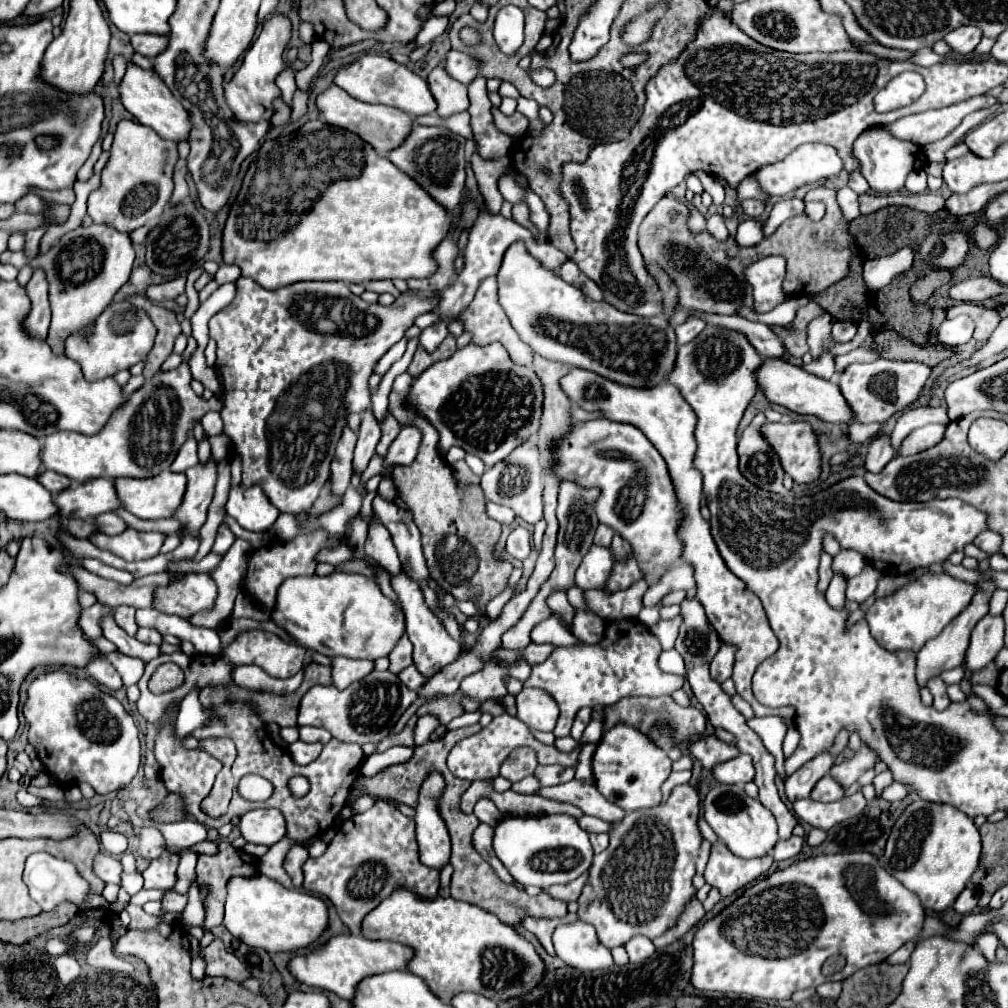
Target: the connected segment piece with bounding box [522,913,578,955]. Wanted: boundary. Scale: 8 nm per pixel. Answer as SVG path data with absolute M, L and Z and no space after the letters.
M568 913L568 915L564 915L564 917L552 917L552 919L536 919L536 917L530 917L530 915L526 915L524 919L522 919L522 925L526 927L526 929L530 929L538 939L540 939L540 943L544 945L544 949L550 953L550 955L554 955L554 947L552 947L552 931L554 931L554 927L558 927L560 923L572 923L572 921L576 921L578 919L578 915L576 913Z

